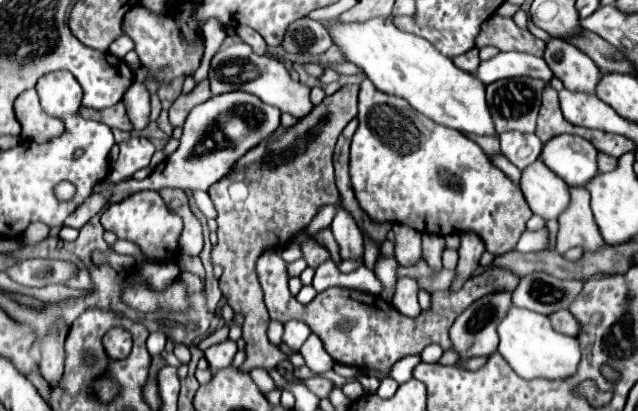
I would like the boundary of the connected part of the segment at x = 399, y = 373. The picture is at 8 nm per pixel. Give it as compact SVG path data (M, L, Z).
M404 356L402 360L398 360L398 362L390 368L388 378L396 380L398 384L402 384L402 382L410 380L410 378L412 378L412 376L410 376L410 372L414 370L414 364L418 364L418 362L420 362L420 356Z

